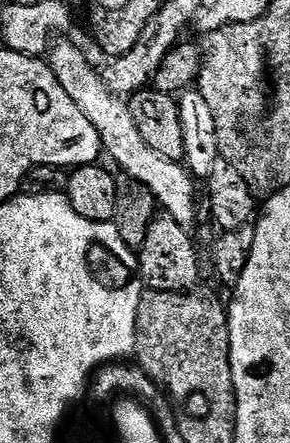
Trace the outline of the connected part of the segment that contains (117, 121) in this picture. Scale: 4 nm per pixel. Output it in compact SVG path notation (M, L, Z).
M59 39L52 44L49 50L49 64L52 71L57 75L57 83L65 87L69 99L77 103L77 107L97 127L99 138L103 144L103 153L111 156L120 166L122 172L133 175L133 179L145 183L149 191L153 191L158 208L169 214L181 227L188 231L194 230L195 225L195 185L190 173L180 162L173 159L165 159L149 143L141 131L137 131L137 119L133 119L133 111L130 104L120 94L114 93L105 87L103 74L98 68L91 66L91 61L71 41Z

